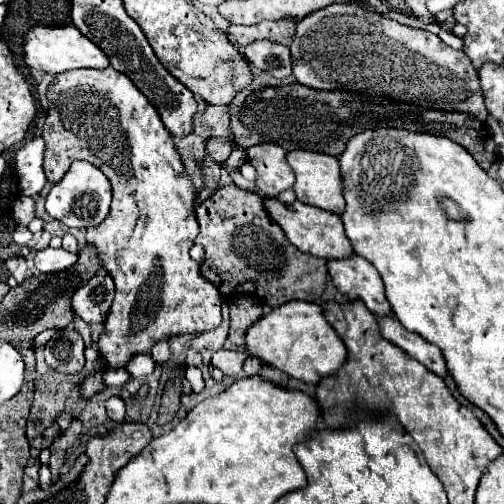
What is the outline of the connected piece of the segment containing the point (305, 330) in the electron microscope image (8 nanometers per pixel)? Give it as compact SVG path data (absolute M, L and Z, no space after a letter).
M289 301L251 325L247 331L247 351L243 355L245 359L249 355L261 357L269 365L309 385L317 385L323 377L337 373L343 361L347 361L347 349L331 325L327 325L321 305L307 301Z

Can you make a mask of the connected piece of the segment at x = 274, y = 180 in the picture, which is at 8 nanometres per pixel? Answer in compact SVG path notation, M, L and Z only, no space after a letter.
M253 145L247 149L247 161L257 169L255 185L263 197L275 197L295 183L295 173L287 165L287 151L279 145Z

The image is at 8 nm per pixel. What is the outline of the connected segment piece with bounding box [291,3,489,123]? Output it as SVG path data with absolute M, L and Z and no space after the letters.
M337 3L301 19L291 55L295 79L311 89L357 91L429 109L469 113L481 123L489 115L477 69L463 51L443 45L429 31L399 25L361 5Z

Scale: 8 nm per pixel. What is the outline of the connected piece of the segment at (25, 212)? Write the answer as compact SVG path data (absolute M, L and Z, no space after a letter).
M17 197L13 205L13 219L17 225L29 225L35 217L35 201L31 197Z

